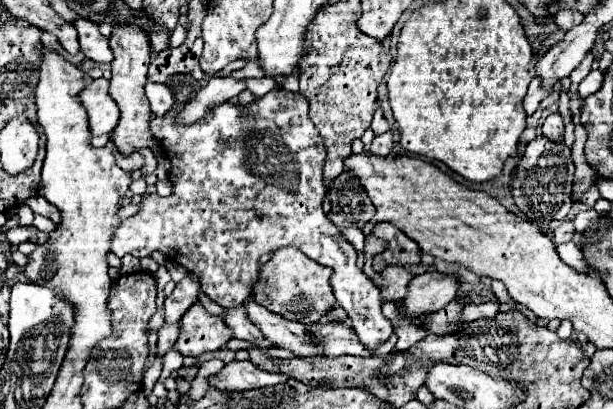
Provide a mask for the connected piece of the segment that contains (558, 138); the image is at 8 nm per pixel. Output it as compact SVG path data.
M551 113L545 123L543 123L543 135L549 139L549 141L555 141L555 143L563 143L563 119L559 113Z

